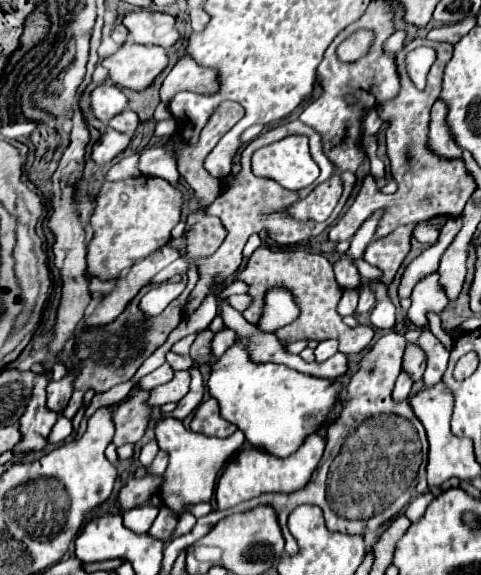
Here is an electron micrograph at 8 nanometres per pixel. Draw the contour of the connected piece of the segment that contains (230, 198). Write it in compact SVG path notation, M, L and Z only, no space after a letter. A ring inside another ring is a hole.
M272 128L272 130L264 132L264 134L260 134L256 140L252 140L252 142L242 150L242 158L240 158L242 168L240 168L240 172L238 172L236 176L228 176L228 178L226 178L228 188L224 188L222 194L212 202L212 208L208 208L208 214L218 216L218 218L222 220L222 224L224 224L224 228L226 228L228 234L226 234L226 240L222 242L220 250L216 250L216 254L212 254L212 258L204 258L204 260L200 258L200 282L198 282L198 286L192 290L192 294L190 294L190 298L188 298L188 304L186 304L186 312L188 312L188 314L194 312L194 310L200 306L200 302L204 300L204 296L206 296L208 290L210 290L210 280L212 280L214 276L218 276L218 278L216 278L216 286L214 286L214 290L218 290L220 282L222 282L224 278L232 276L232 274L240 268L240 262L242 262L242 248L244 248L248 236L254 234L254 222L260 222L260 230L264 230L268 237L278 244L296 244L296 242L300 242L300 240L304 240L304 238L318 236L326 226L334 224L338 212L334 212L332 218L328 218L326 222L312 222L312 220L298 222L298 220L290 218L290 214L286 212L288 206L292 206L296 200L306 198L306 196L312 192L310 186L308 186L308 188L302 188L302 190L298 190L298 192L292 192L282 188L280 184L276 184L276 182L272 182L272 180L262 180L262 178L256 178L256 176L252 174L252 170L250 170L250 158L252 158L252 154L254 154L254 150L258 150L258 148L262 148L262 146L266 146L266 144L272 144L272 142L276 142L276 140L280 140L280 138L282 138L282 132L278 132L278 130L274 132L274 128Z

